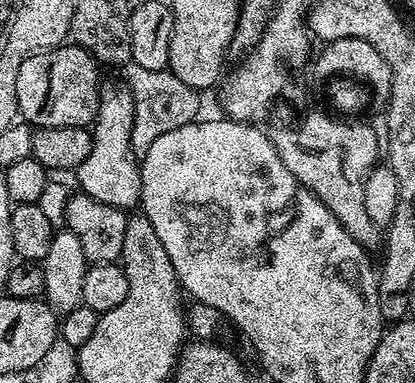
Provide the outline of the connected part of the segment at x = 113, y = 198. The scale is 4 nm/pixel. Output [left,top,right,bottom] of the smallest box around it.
[75,82,141,208]

